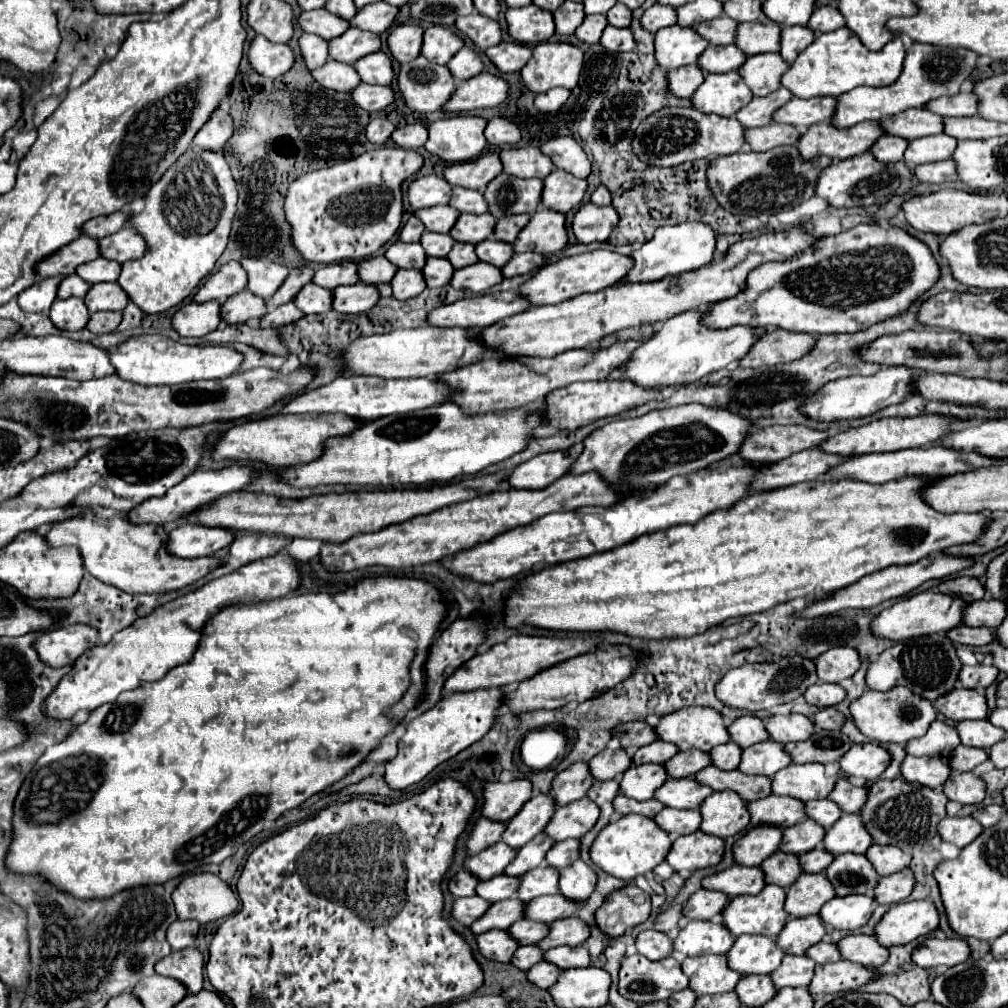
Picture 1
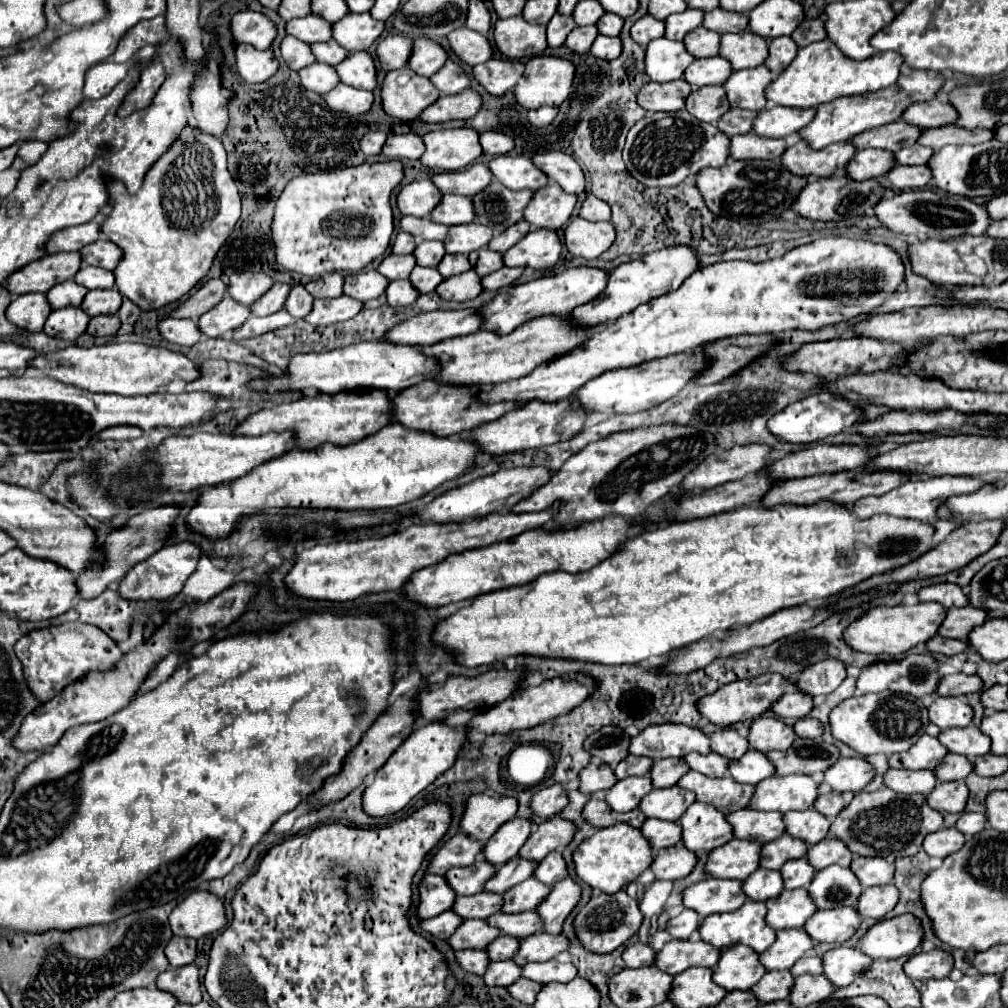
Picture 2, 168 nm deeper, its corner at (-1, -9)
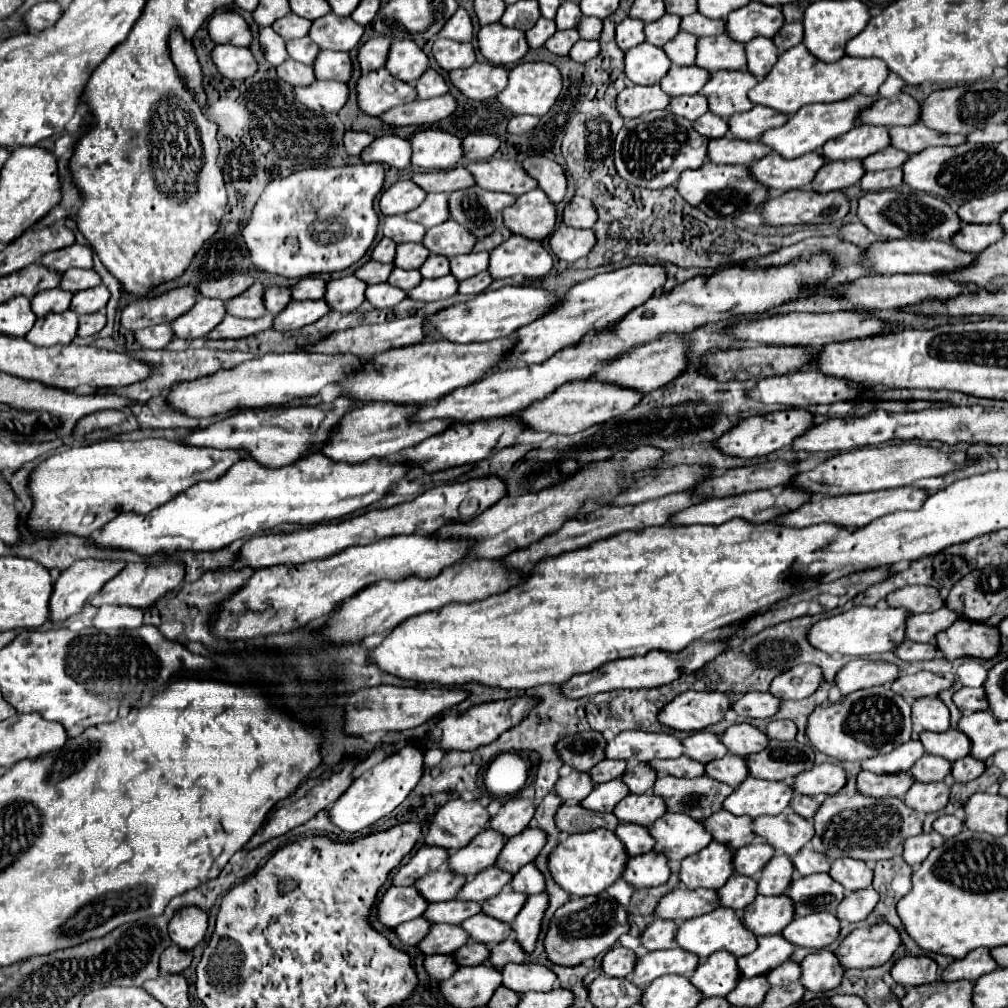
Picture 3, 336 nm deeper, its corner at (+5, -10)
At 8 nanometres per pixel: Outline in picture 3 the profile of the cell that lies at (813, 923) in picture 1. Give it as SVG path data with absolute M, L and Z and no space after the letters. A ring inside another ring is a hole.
M773 933L773 935L759 937L759 947L749 955L739 957L737 965L739 965L739 971L743 977L765 975L773 967L791 959L793 953L795 953L793 943L785 941L781 933Z

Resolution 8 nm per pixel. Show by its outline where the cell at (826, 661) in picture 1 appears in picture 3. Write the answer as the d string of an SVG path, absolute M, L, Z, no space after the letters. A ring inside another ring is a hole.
M797 665L771 683L771 693L779 699L805 699L821 685L821 669L817 665Z

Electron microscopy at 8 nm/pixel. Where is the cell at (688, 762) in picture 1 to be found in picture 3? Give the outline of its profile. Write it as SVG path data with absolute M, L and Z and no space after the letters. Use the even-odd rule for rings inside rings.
M629 759L623 781L631 789L631 793L647 793L653 789L653 783L657 781L657 773L647 763L637 763Z

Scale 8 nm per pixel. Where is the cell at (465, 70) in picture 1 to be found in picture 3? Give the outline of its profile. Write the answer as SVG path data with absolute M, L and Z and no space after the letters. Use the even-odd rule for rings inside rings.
M427 69L415 85L419 99L431 99L431 97L439 97L449 93L449 83L443 79L441 73L437 73L435 69Z

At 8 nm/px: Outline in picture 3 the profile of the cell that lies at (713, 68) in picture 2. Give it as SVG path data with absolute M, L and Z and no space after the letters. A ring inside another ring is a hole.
M673 65L671 71L665 75L665 79L661 79L661 89L671 97L695 95L701 91L701 87L705 87L707 81L709 81L709 73L697 65L689 65L689 67Z

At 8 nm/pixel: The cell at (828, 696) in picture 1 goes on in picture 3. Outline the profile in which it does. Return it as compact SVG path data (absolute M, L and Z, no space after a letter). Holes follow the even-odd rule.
M745 693L733 703L733 711L743 717L773 717L779 711L779 699L771 693Z

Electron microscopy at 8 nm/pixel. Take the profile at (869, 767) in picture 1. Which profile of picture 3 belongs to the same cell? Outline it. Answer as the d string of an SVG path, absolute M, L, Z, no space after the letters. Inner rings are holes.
M821 763L815 765L813 769L797 775L795 779L795 789L803 795L819 795L819 793L827 793L833 795L837 791L841 791L847 783L847 775L841 767L833 765L833 763Z

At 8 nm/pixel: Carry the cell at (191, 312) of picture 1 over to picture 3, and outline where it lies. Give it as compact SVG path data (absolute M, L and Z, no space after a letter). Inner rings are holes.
M161 323L157 327L147 327L147 329L141 329L141 331L135 331L135 339L145 349L163 349L175 339L175 333L167 323Z

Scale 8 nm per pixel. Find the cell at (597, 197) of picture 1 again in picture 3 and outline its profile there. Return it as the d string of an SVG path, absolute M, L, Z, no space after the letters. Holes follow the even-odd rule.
M575 195L563 211L563 223L577 229L591 229L597 221L597 209L589 199Z

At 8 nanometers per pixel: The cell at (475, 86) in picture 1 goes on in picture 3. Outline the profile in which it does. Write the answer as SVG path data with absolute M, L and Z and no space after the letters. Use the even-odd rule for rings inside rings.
M447 93L441 97L433 97L433 99L425 99L425 101L417 99L415 103L393 107L391 111L383 113L381 119L395 127L431 125L431 123L447 119L449 115L455 113L455 109L457 109L457 99L451 93Z

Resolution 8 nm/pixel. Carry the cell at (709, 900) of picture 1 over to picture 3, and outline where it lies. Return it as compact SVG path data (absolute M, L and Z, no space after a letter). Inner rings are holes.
M655 919L645 931L643 931L643 945L649 951L655 949L671 949L677 945L677 923L671 919Z

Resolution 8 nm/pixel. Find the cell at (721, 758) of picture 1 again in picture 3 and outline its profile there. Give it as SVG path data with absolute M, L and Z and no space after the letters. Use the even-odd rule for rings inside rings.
M677 757L677 759L657 759L651 761L651 767L657 773L669 773L675 777L701 777L705 773L705 765L697 763L689 757Z

